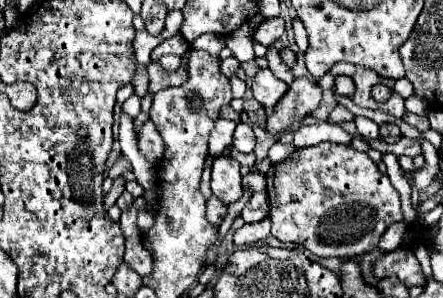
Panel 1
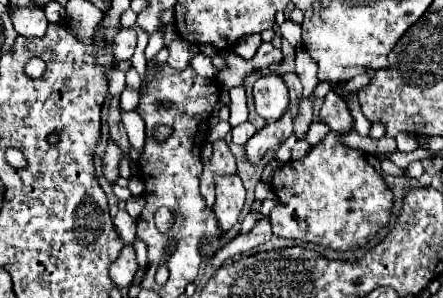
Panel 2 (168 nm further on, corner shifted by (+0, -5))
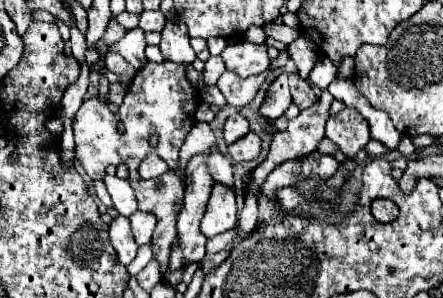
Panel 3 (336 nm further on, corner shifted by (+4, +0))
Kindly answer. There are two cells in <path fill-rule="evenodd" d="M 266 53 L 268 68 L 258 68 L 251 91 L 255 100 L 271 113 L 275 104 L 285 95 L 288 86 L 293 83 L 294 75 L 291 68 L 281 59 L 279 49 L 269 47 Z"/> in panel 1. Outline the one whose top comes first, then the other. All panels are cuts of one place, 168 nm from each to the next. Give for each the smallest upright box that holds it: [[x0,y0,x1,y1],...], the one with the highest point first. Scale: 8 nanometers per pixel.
[[265,47,294,86],[251,68,287,113]]

